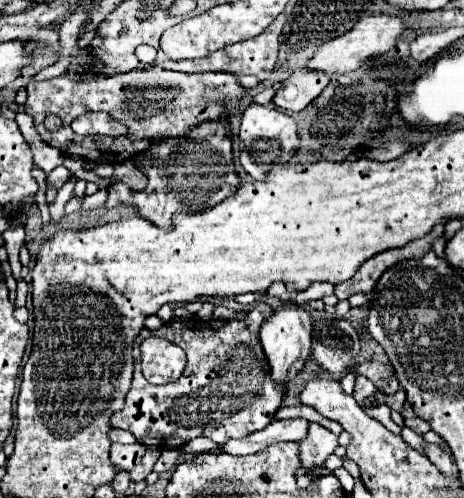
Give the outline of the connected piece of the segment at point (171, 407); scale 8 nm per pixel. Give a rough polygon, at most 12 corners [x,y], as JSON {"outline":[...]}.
{"outline":[[256,303],[244,321],[174,319],[184,349],[154,387],[136,359],[110,425],[156,449],[264,429],[284,399]]}

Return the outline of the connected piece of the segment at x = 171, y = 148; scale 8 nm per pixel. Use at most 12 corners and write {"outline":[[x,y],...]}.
{"outline":[[228,121],[158,139],[146,189],[108,187],[106,209],[134,207],[160,229],[240,185]]}

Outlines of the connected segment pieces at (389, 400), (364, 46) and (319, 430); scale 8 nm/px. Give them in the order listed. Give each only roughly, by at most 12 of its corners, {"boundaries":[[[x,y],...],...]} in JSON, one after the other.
{"boundaries":[[[398,391],[386,395],[386,405],[392,411],[402,411],[406,393]],[[372,15],[326,41],[306,63],[342,75],[390,51],[400,17]],[[318,423],[298,443],[304,469],[322,465],[338,437]]]}

